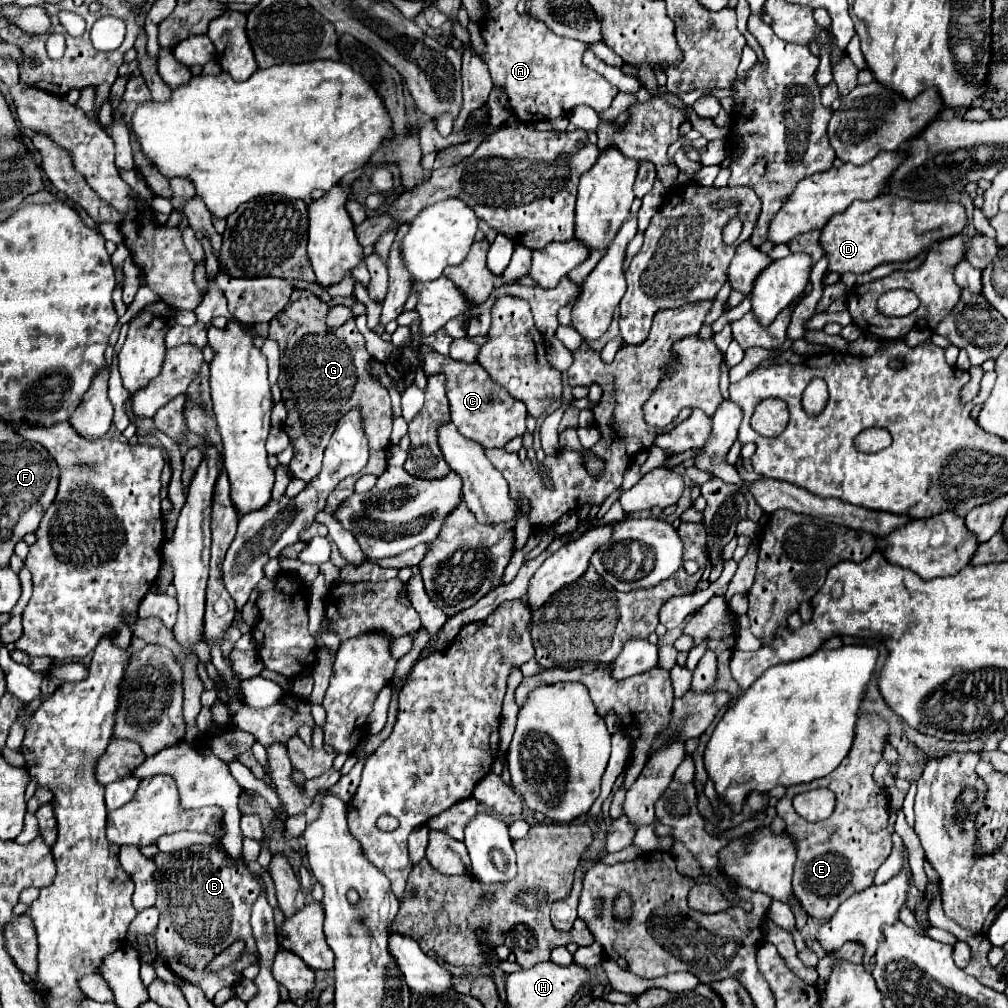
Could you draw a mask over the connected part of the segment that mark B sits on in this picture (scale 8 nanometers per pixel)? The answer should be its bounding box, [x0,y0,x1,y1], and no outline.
[153,844,261,1000]

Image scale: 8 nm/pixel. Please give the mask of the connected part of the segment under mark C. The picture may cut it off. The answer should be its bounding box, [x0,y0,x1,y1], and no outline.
[423,352,525,448]

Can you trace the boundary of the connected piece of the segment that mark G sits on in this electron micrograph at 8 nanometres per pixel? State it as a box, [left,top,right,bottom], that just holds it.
[269,290,393,484]

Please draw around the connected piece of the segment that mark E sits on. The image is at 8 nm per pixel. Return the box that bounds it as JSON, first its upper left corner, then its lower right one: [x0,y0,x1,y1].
[777,714,891,920]

